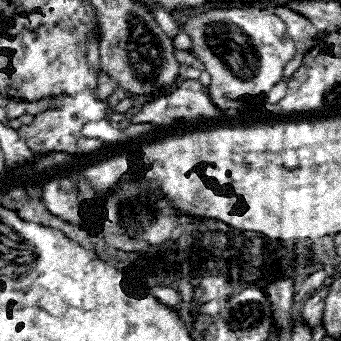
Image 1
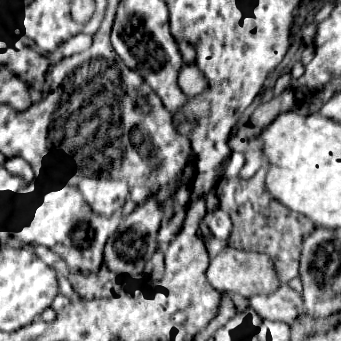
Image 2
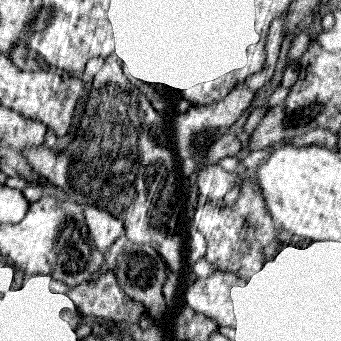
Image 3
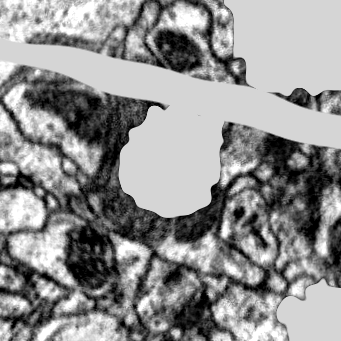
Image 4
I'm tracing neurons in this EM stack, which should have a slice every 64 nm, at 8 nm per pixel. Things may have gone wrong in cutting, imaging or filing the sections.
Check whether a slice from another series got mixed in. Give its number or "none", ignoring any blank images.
1

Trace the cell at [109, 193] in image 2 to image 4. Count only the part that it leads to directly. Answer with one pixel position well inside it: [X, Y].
[131, 256]

